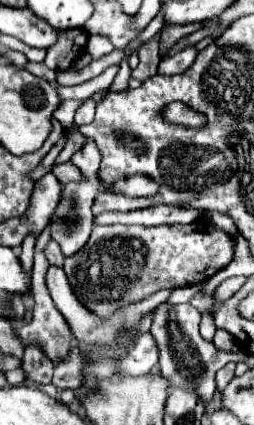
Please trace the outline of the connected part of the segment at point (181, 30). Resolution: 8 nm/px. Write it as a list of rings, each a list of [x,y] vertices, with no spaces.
[[[200,22],[189,23],[185,25],[164,25],[160,32],[159,55],[164,58],[169,49],[174,46],[178,40],[189,34],[192,34],[202,28]]]

